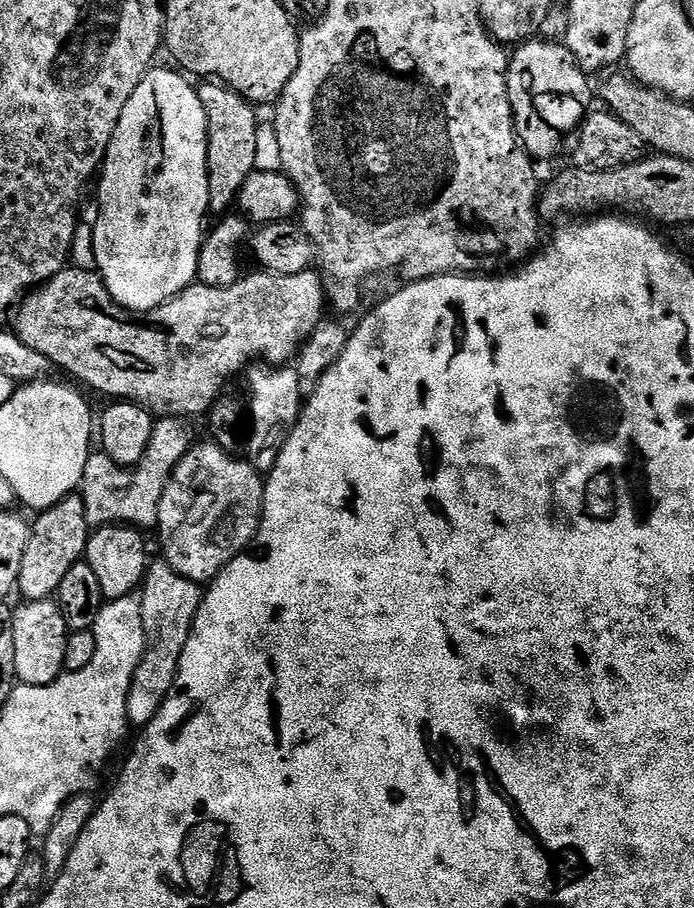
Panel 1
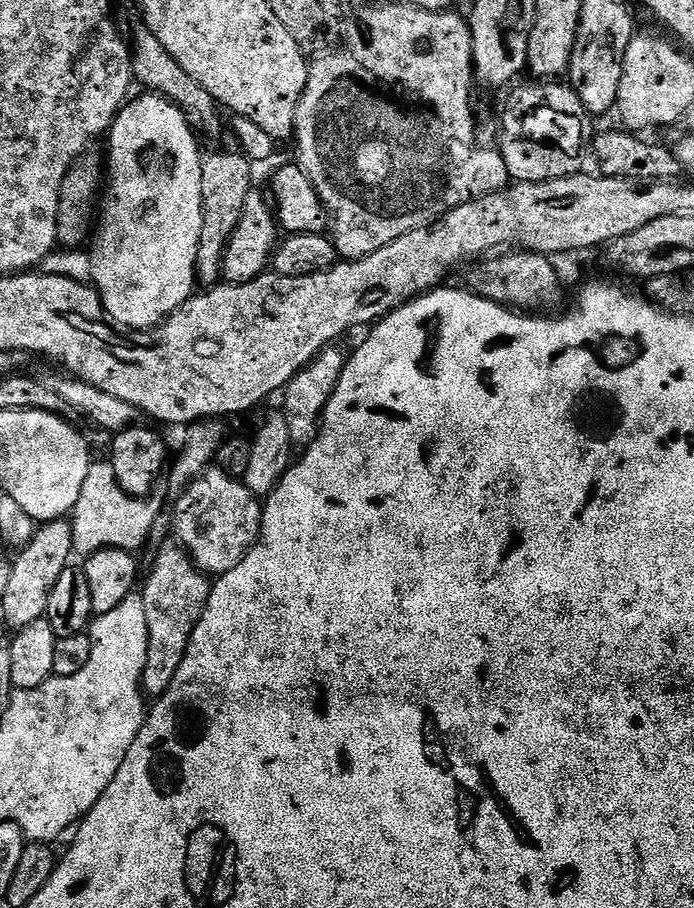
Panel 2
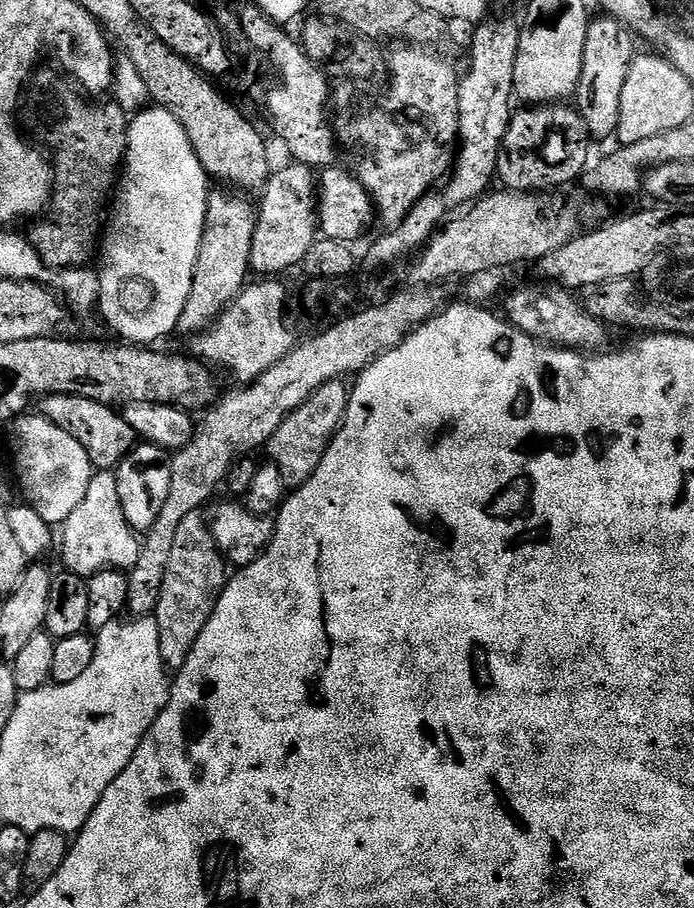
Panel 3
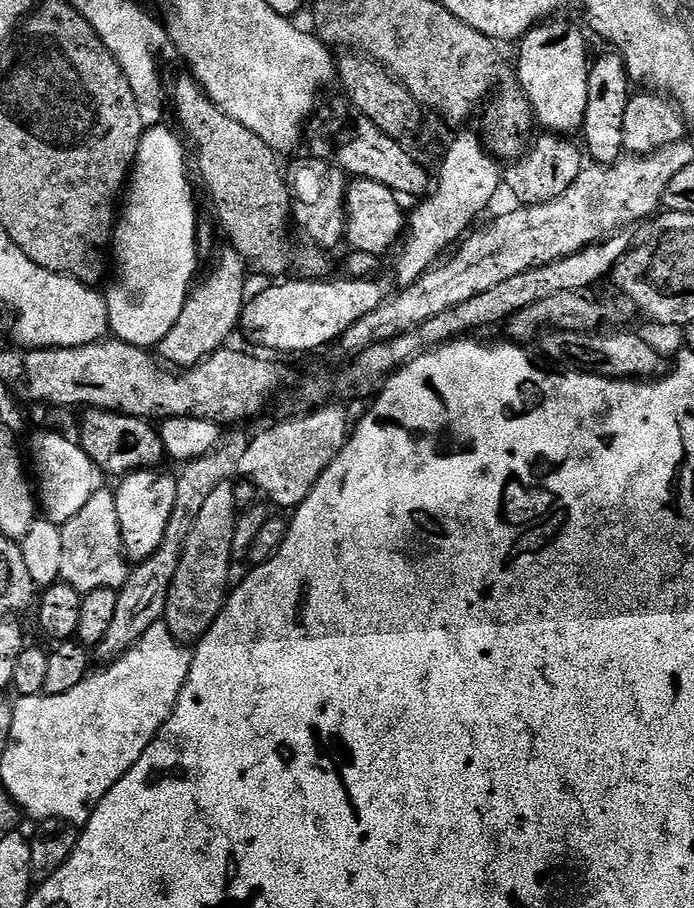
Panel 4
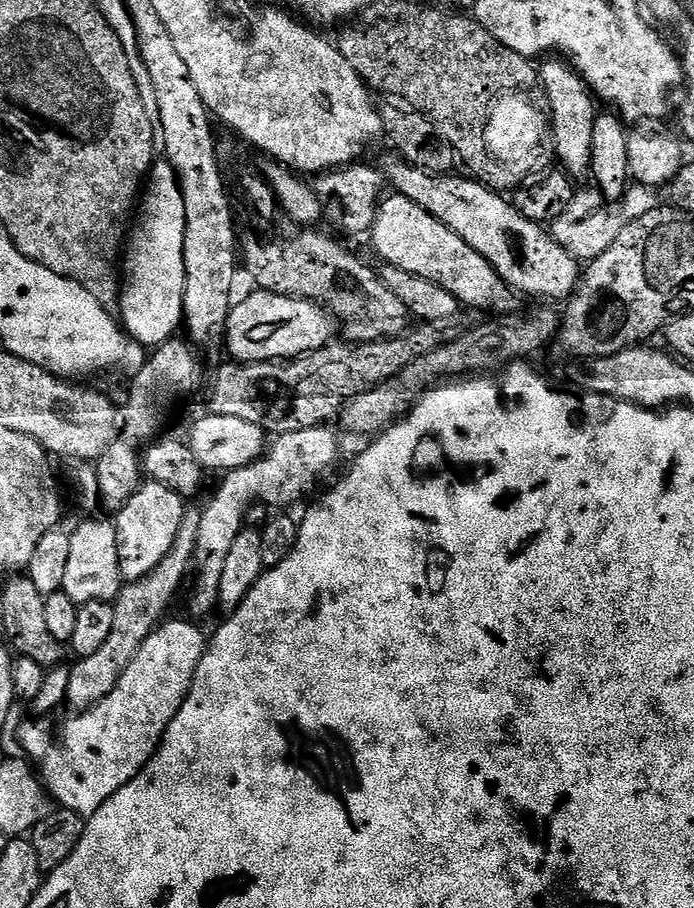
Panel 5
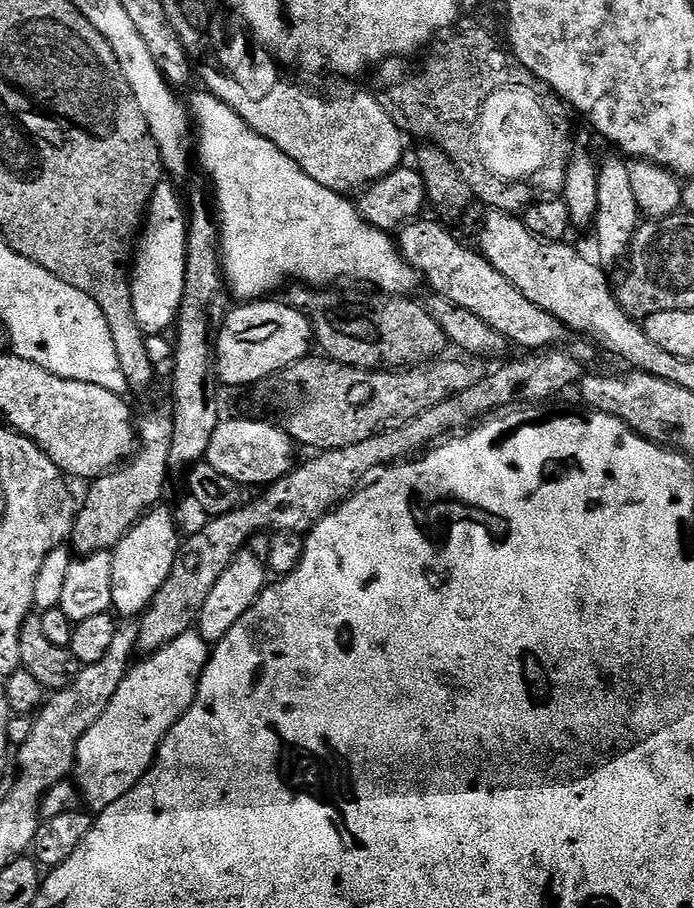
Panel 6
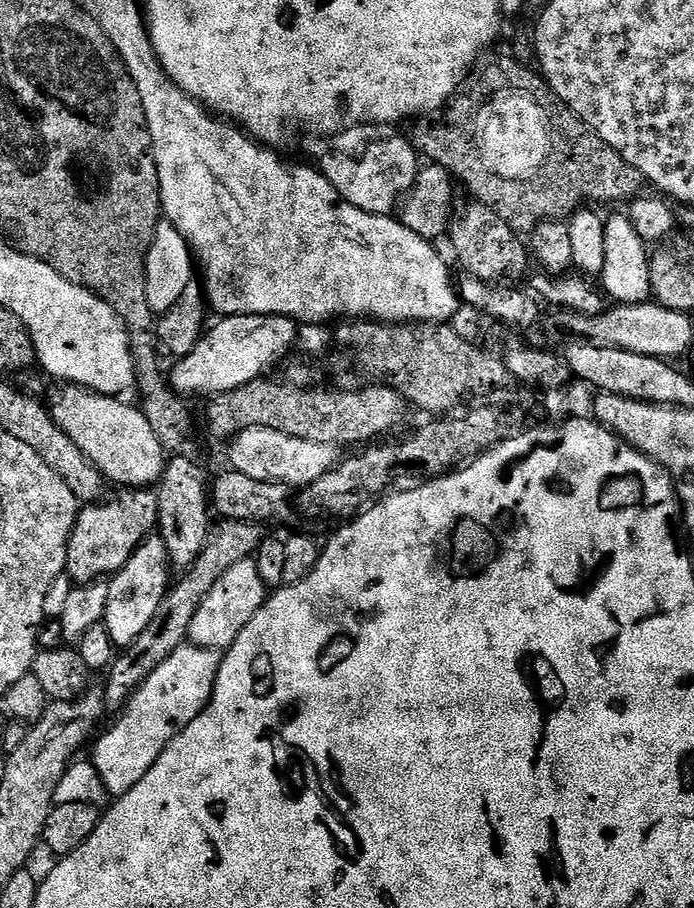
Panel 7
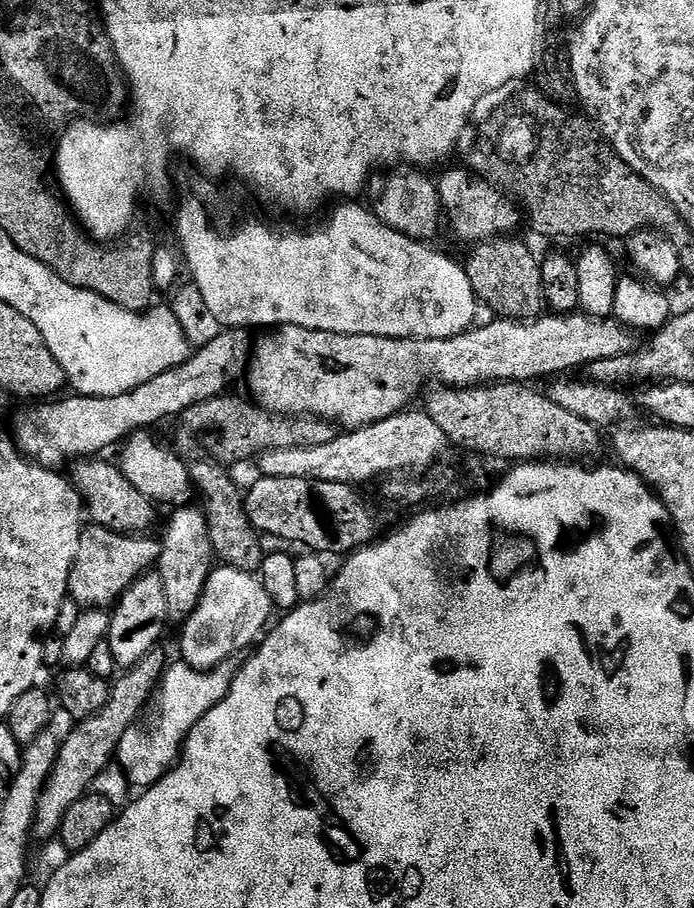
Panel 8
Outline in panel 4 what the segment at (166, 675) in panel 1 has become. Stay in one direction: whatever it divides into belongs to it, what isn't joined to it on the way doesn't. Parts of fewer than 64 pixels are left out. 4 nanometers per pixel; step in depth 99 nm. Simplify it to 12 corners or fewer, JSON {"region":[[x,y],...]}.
{"region":[[236,488],[194,520],[163,623],[195,645],[230,595]]}

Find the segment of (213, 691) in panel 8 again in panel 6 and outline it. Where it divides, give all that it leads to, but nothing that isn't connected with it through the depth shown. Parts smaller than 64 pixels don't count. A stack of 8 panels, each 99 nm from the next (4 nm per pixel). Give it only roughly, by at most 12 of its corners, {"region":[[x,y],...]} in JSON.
{"region":[[193,630],[128,669],[78,742],[93,813],[152,767],[194,702],[209,641]]}

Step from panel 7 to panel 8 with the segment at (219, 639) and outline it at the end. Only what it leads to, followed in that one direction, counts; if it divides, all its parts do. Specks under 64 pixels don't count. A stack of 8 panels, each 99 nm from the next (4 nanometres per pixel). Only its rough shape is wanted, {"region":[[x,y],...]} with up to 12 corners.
{"region":[[213,567],[179,659],[213,668],[273,615],[257,573]]}

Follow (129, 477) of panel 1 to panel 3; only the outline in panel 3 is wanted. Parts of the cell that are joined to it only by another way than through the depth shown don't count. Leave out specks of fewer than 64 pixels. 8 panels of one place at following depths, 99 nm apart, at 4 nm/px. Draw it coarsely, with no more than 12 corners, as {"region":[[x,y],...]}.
{"region":[[111,471],[93,475],[64,520],[63,567],[131,570],[142,540]]}

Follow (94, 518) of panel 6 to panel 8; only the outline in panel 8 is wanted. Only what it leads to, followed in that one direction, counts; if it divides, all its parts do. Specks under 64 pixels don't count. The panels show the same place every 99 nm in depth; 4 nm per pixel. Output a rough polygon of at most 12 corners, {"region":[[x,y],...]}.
{"region":[[85,527],[68,579],[108,610],[160,558],[160,540]]}

